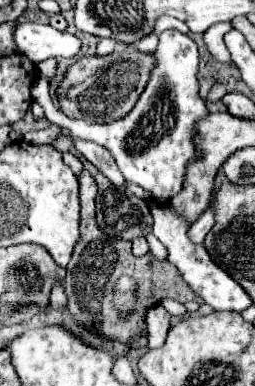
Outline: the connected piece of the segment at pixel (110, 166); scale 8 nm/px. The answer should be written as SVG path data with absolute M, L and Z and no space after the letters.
M76 140L74 148L76 148L76 152L82 154L90 164L94 164L114 186L122 186L122 184L124 184L122 172L118 170L118 166L116 166L112 154L110 154L104 146L100 146L100 144L96 144L96 142L88 142L88 140Z

